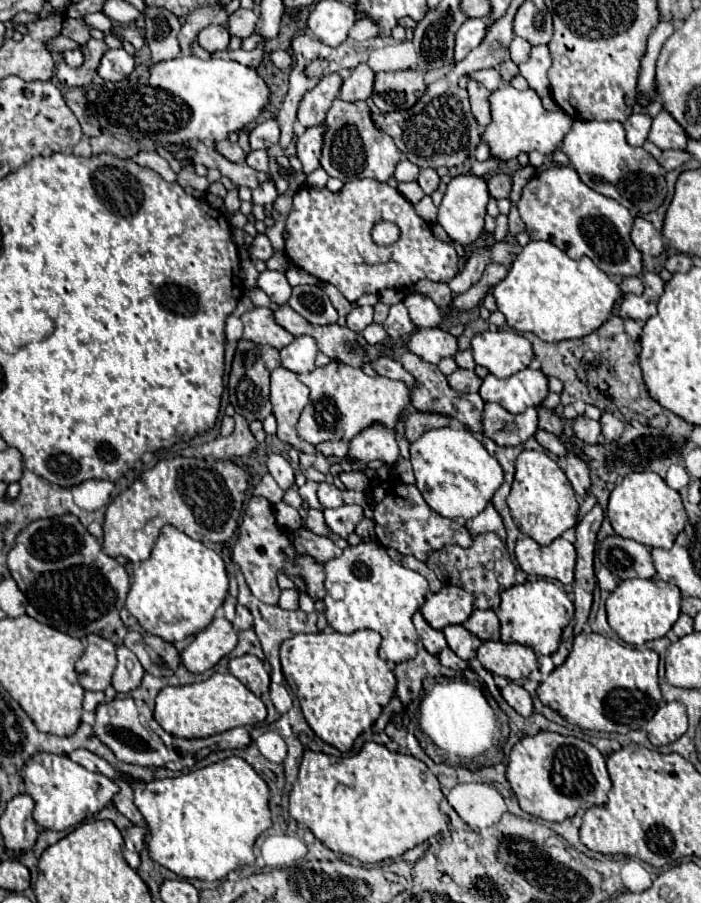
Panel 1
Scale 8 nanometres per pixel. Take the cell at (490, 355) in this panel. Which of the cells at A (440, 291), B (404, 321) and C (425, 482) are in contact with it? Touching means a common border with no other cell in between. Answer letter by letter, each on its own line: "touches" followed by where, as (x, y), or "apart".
A: apart
B: apart
C: apart

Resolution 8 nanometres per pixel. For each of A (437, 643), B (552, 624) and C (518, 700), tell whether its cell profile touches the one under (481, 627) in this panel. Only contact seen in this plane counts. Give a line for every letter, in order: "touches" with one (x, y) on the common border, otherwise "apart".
A: apart
B: touches (499, 624)
C: apart

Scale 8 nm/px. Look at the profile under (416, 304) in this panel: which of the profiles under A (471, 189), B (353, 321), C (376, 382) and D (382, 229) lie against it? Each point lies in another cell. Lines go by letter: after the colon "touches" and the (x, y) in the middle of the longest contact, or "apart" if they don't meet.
A: apart
B: apart
C: apart
D: apart

